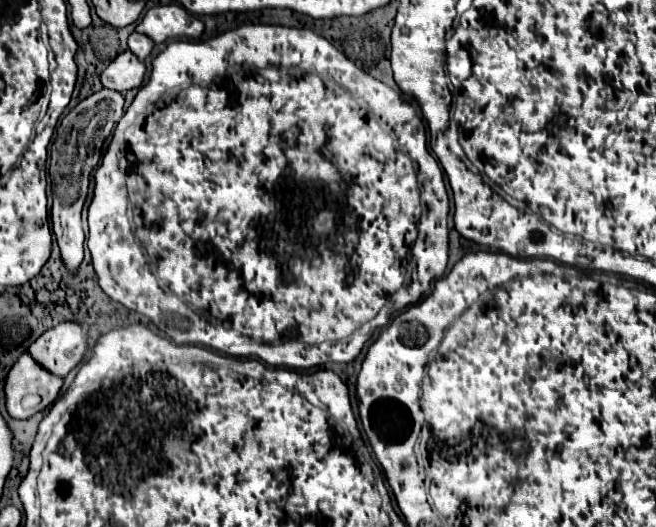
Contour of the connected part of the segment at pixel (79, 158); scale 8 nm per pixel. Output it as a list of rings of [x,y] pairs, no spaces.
[[[101,89],[91,97],[83,99],[75,109],[71,109],[55,135],[55,141],[49,149],[49,179],[51,179],[51,193],[53,193],[53,233],[57,237],[61,257],[67,269],[75,269],[83,261],[83,225],[81,225],[81,211],[89,193],[89,181],[93,169],[101,161],[101,147],[105,139],[111,135],[119,119],[123,117],[125,109],[125,95],[113,93],[113,89]]]

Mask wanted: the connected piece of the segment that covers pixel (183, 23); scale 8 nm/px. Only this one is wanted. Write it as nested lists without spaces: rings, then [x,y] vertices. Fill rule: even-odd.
[[[157,5],[151,7],[141,23],[137,25],[139,33],[147,33],[155,43],[163,43],[171,37],[199,37],[205,25],[181,5]]]

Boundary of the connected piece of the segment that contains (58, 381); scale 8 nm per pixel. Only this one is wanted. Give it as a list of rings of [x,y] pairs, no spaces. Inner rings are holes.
[[[25,351],[5,379],[5,407],[15,419],[29,419],[33,413],[49,407],[61,387],[63,379],[47,373],[47,369]]]

